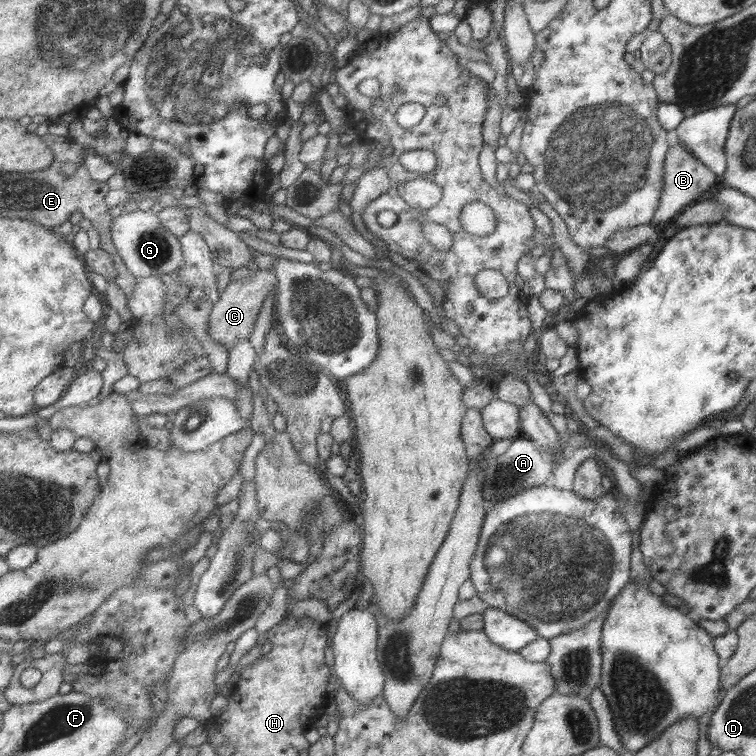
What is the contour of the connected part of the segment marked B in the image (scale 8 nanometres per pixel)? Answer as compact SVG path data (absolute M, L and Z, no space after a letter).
M679 141L673 146L669 146L663 164L663 184L661 188L661 196L659 196L657 208L650 221L653 224L668 222L674 220L675 216L680 213L684 207L691 205L699 200L699 196L703 192L715 184L717 176L713 174L705 165L693 157L693 154L686 150Z

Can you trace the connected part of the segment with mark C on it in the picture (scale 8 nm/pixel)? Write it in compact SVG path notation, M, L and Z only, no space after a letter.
M273 266L268 269L258 267L256 270L252 270L252 274L249 277L243 277L243 279L232 283L229 282L222 293L221 300L214 303L211 322L209 322L211 323L211 335L219 343L223 343L229 353L237 341L248 339L249 334L255 328L255 322L257 322L259 310L263 308L265 297L269 296L271 290L275 290L275 286L279 284L279 277L277 277Z

